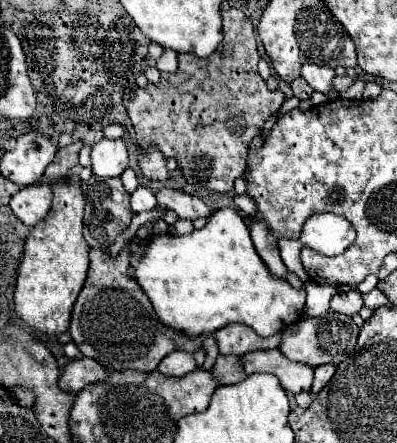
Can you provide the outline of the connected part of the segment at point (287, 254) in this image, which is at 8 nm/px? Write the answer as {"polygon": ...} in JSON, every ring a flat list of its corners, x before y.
{"polygon":[[279,240,279,250,281,250,281,258,287,266,289,272,293,272,295,276,301,278,301,282,307,282,309,276,305,272,305,268,301,266,301,260,299,260,299,252,301,252,303,244,301,242,295,242,295,240]]}

